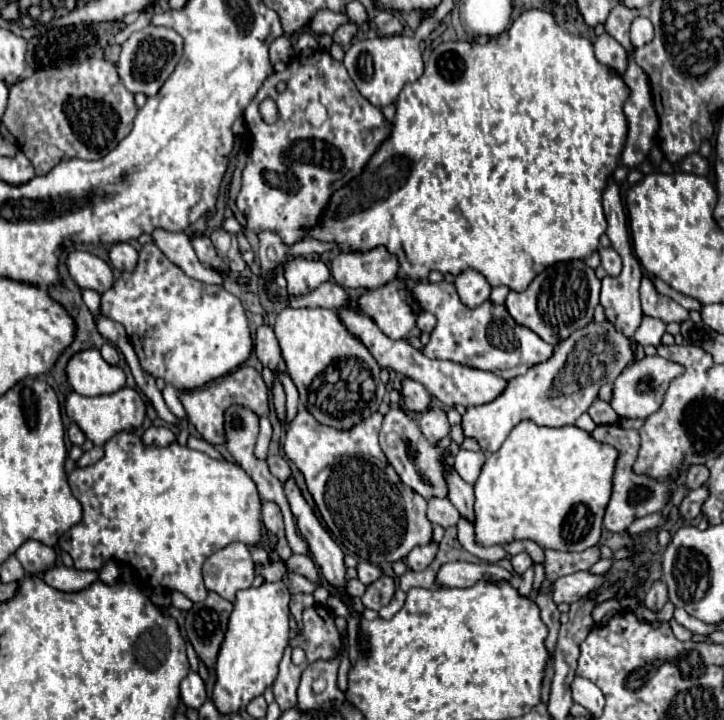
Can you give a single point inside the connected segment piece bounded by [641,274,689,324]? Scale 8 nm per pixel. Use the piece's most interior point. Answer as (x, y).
(666, 309)

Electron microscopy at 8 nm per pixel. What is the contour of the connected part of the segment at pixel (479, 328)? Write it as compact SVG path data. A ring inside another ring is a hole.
M427 280L419 282L413 288L413 298L423 310L431 312L437 318L437 326L431 332L431 340L423 348L423 354L429 358L451 360L463 366L489 370L495 374L501 374L505 370L525 374L531 366L549 360L555 352L555 348L543 342L535 332L515 324L505 306L495 306L489 300L473 310L463 306L459 302L455 286L445 280L439 284L431 284Z

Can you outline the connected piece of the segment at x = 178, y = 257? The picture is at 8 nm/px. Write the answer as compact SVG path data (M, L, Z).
M155 230L153 232L153 240L159 246L159 250L173 262L177 264L187 276L201 280L205 284L215 284L221 286L223 278L221 274L217 274L215 270L203 266L189 242L189 238L183 232L165 232L165 230Z

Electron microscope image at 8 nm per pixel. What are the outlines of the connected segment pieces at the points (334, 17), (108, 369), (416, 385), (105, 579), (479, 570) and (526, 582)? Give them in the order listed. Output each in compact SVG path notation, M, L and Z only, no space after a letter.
M319 10L315 14L315 18L311 20L309 28L315 32L315 34L333 34L341 24L347 24L347 22L353 22L347 14L343 12L333 12L333 10Z
M97 348L77 352L65 366L69 386L83 396L113 394L125 386L125 372L107 364Z
M407 376L401 380L401 396L411 414L421 414L431 406L429 390L421 382L415 382L413 378L407 378Z
M107 562L105 566L103 566L103 570L99 572L99 580L103 582L103 584L107 584L107 586L113 586L113 584L117 584L119 582L119 578L121 578L121 572L119 572L119 566L117 566L117 562Z
M447 562L441 566L437 574L437 582L441 586L451 588L467 588L479 580L489 582L511 582L511 574L497 564L471 564L471 562Z
M529 568L523 576L521 576L521 582L519 582L519 586L517 586L517 590L519 590L519 594L521 596L529 596L531 594L531 590L533 590L533 578L535 578L535 570L533 568Z

